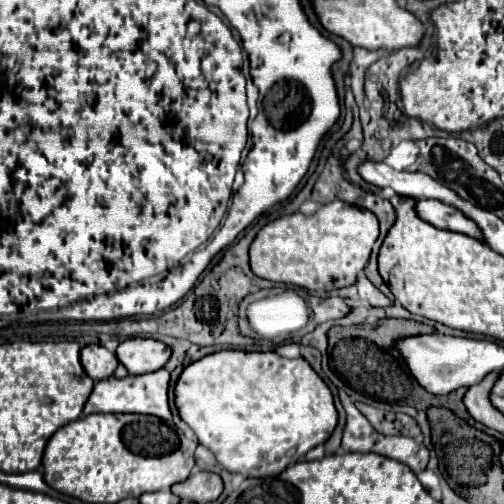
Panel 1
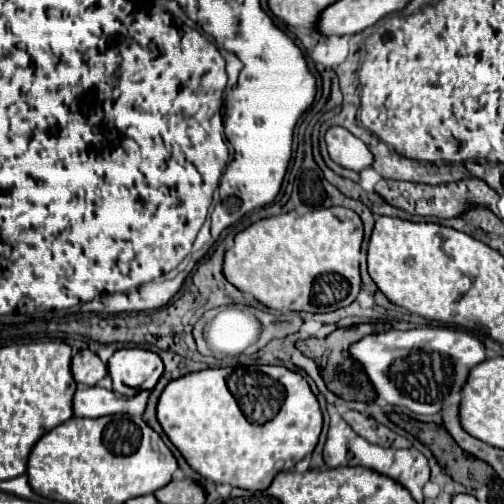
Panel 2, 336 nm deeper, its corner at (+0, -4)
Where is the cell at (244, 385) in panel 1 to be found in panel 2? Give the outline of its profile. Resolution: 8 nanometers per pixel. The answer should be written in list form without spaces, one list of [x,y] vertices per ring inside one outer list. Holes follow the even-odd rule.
[[[263,364],[207,368],[169,382],[159,396],[157,420],[197,474],[253,492],[269,488],[275,474],[309,456],[323,428],[319,402],[305,378],[285,366]]]

